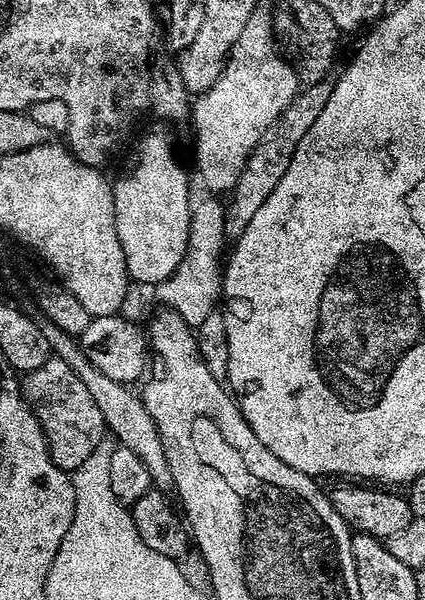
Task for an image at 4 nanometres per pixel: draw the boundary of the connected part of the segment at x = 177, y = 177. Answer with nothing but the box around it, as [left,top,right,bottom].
[111,133,192,287]

